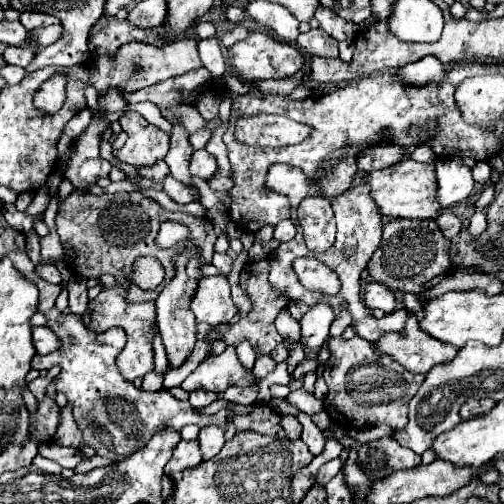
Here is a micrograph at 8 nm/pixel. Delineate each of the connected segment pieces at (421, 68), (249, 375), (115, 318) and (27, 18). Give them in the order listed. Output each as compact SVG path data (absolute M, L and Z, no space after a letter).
M428 55L422 61L416 61L398 69L398 75L410 85L428 85L432 81L442 81L444 71L446 67L434 55Z
M226 347L226 351L218 357L206 357L196 371L192 371L186 381L182 383L182 389L194 391L194 389L206 389L206 391L226 391L228 387L250 387L258 379L254 377L252 369L246 369L240 359L236 357L234 347Z
M114 285L114 287L102 287L100 295L90 301L88 311L82 315L82 321L88 329L94 329L94 333L104 333L110 327L122 327L126 331L126 347L118 355L118 369L122 377L128 381L134 381L136 377L144 377L154 369L154 349L152 349L152 339L154 339L154 325L156 325L156 305L154 301L148 303L126 303L124 301L124 287Z
M20 15L20 23L24 27L48 27L48 25L54 25L58 23L58 17L52 17L52 15Z

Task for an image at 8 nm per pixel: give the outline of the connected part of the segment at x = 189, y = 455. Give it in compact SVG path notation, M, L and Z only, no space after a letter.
M180 441L178 447L174 449L174 457L166 465L166 473L168 475L182 473L186 469L198 467L202 461L204 461L204 457L202 457L198 441Z

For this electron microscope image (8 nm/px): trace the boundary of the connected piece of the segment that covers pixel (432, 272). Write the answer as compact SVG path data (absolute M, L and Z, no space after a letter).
M390 219L384 225L384 233L382 233L382 241L380 247L374 251L372 259L370 259L370 277L376 283L386 285L390 291L400 291L400 293L414 293L420 295L428 289L432 289L434 285L438 285L450 271L450 241L442 235L442 231L438 229L434 219Z

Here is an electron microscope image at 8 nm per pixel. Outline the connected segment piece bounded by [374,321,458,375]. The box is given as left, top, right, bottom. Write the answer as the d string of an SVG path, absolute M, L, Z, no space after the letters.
M408 321L402 333L386 333L386 337L382 337L382 341L374 345L380 353L394 357L408 371L424 375L432 367L452 361L458 353L454 345L432 339L432 335L428 335L420 327L410 327Z

